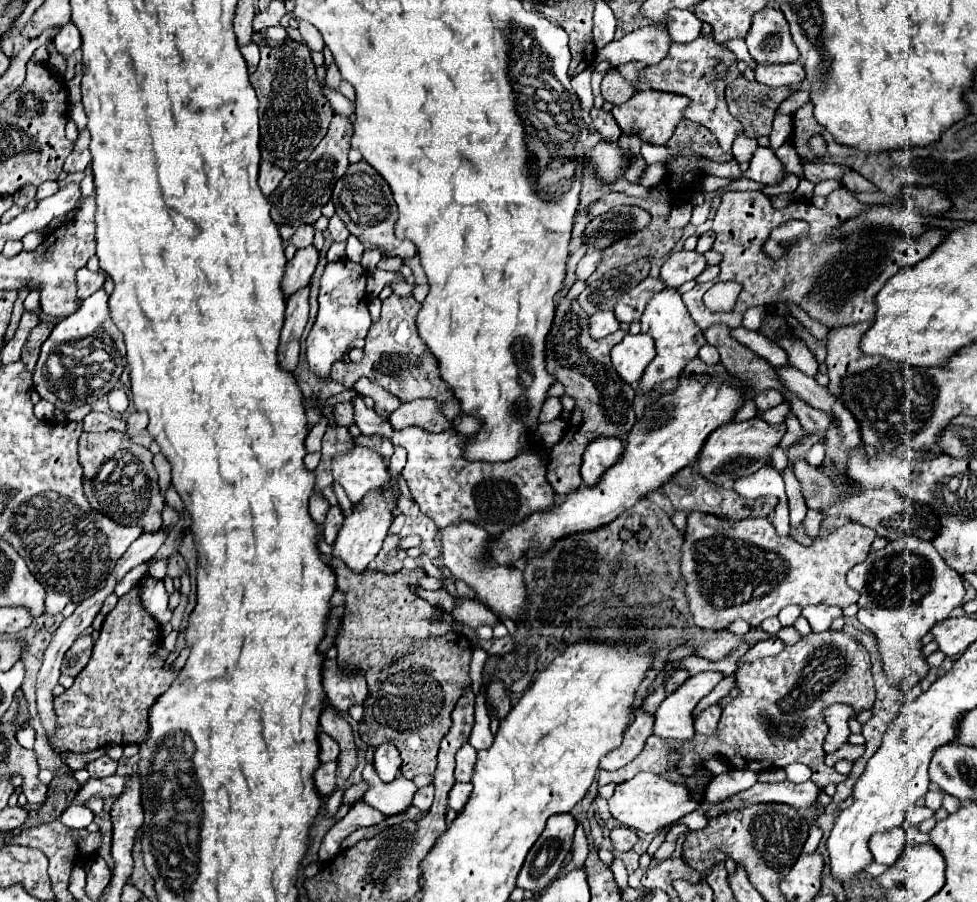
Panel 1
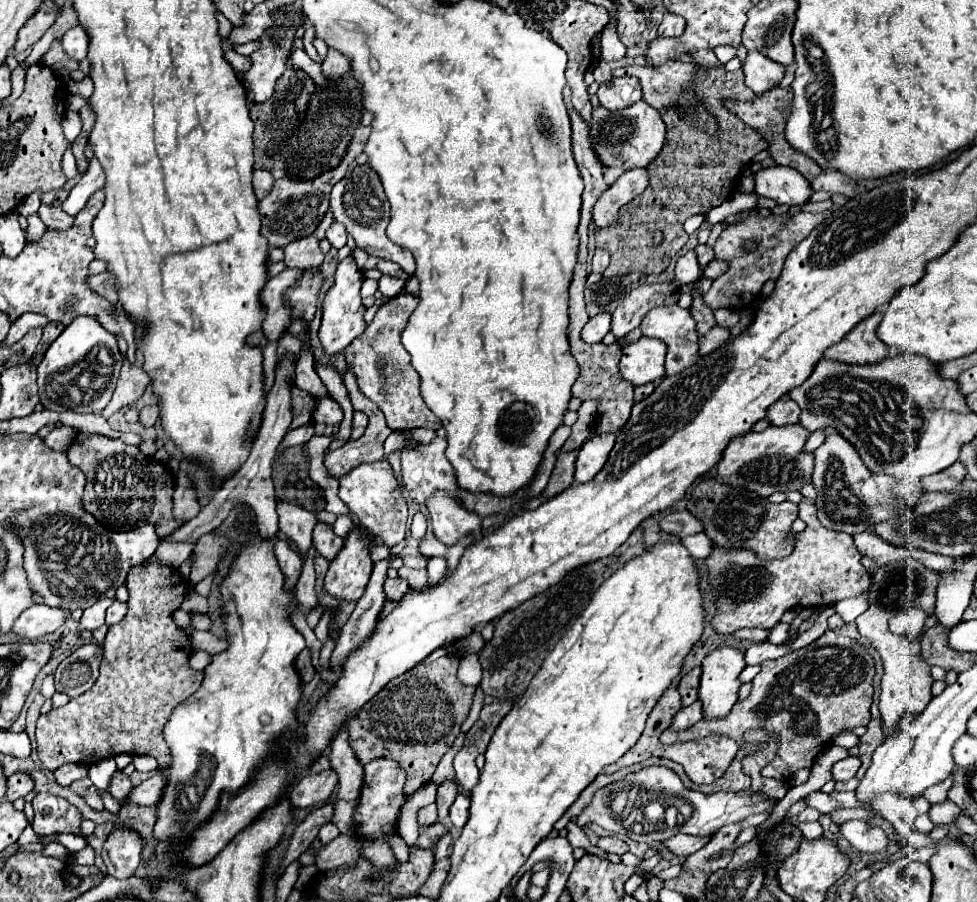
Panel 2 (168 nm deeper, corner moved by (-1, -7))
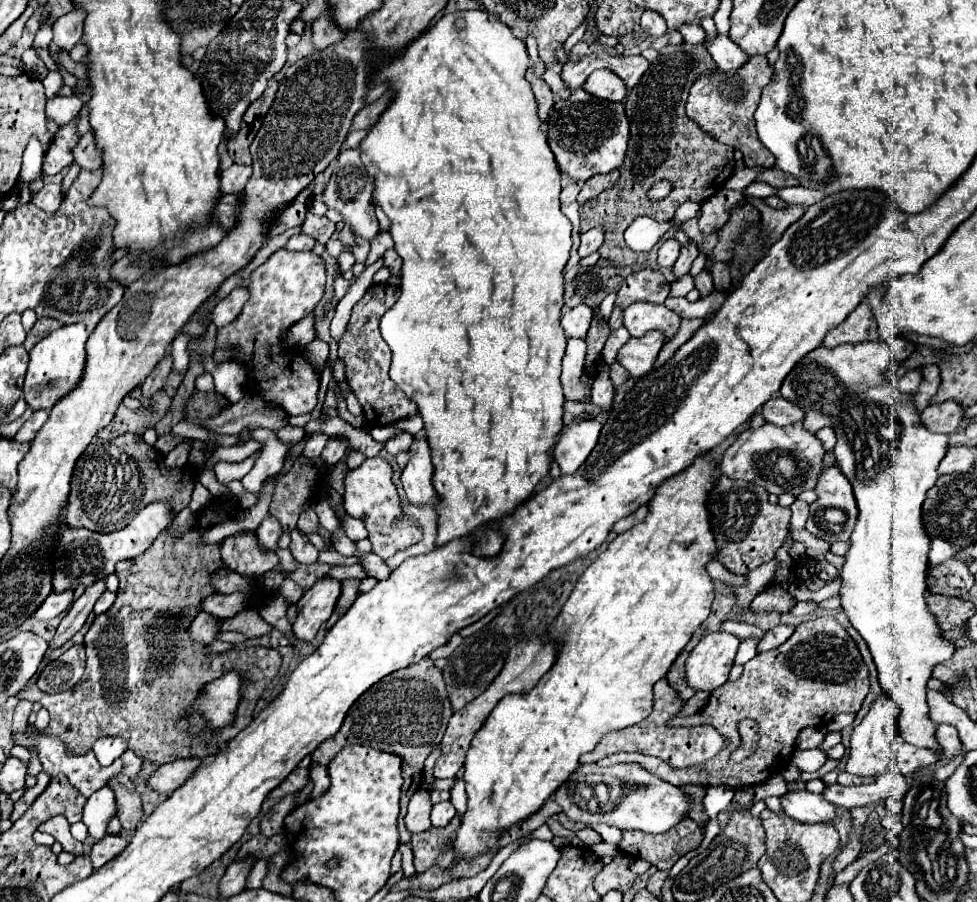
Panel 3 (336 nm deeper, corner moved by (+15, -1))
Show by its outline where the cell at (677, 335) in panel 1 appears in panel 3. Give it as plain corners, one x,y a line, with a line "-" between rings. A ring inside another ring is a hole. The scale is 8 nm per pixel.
632,303
624,309
624,327
630,335
646,335
658,329
664,331
666,339
672,339
680,327
680,317
664,305

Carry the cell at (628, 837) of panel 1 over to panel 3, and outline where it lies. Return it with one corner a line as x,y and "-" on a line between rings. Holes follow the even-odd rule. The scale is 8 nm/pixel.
590,827
578,829
578,831
576,831
576,837
578,837
586,847
592,847
594,843
600,843
600,841
602,841
602,837
600,837
596,831
592,831

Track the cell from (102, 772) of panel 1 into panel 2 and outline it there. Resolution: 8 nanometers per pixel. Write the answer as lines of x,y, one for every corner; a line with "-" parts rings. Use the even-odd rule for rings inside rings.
116,771
116,773
112,775
112,779
110,779
108,793
112,793
112,797
114,797
116,801
124,803
126,795
130,793
130,789
132,789
132,783
130,783
130,779
128,779
128,777
126,777
122,771

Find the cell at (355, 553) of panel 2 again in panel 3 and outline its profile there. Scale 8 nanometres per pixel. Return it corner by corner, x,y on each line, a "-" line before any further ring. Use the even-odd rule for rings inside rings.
318,579
296,603
298,617
292,625
294,635
300,641
312,641
322,623
326,623
334,611
336,599
340,595
340,581

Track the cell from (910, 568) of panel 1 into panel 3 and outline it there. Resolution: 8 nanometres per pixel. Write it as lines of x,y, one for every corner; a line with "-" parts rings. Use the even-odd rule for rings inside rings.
880,695
864,721
854,727
852,741
850,741
850,759
846,763
846,771
858,777
878,777
886,773
892,767
892,739
896,737
896,719
898,719
898,707
886,697

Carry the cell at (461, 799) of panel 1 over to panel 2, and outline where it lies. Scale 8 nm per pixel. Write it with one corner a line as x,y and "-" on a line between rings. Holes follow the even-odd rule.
458,795
454,805
450,807
450,823
454,825
454,829
462,829
466,819
468,819
468,809
470,809
470,799
466,795

